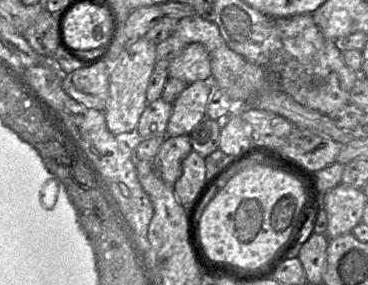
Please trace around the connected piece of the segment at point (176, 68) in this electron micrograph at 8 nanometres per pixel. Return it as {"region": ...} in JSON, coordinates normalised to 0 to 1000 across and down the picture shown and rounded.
{"region":[[[538,147],[508,154],[457,221],[457,267],[481,274],[505,295],[530,284],[571,284],[571,200],[554,158]]]}

